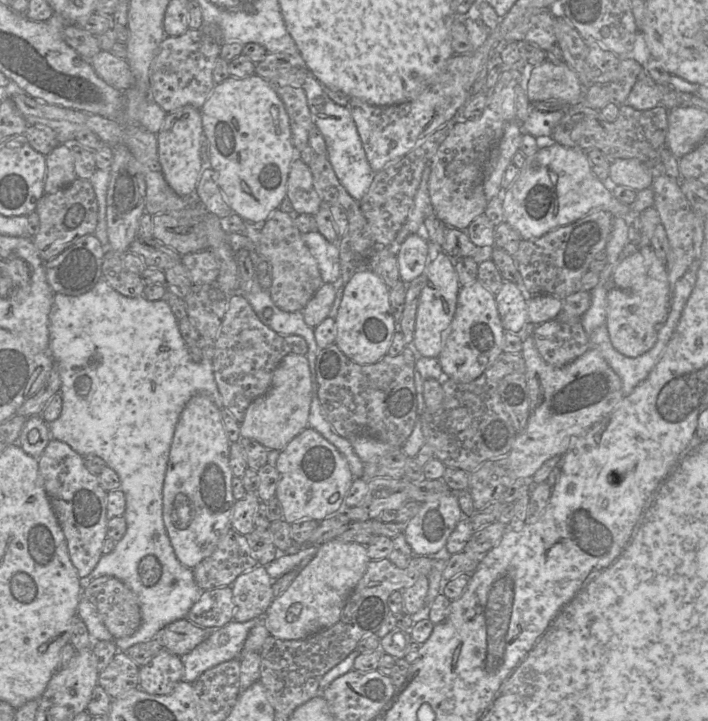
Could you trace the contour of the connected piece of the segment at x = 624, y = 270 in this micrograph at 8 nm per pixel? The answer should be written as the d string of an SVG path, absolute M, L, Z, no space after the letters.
M650 245L642 246L625 257L615 268L612 287L607 294L606 327L612 346L622 355L637 357L656 343L671 303L666 264Z

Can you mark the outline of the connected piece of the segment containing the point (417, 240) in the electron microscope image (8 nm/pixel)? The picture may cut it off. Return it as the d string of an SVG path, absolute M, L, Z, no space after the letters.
M418 233L396 247L400 280L405 284L422 279L428 264L429 241Z

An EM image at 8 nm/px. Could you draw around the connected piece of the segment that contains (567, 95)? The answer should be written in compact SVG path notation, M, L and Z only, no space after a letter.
M548 60L533 68L526 87L530 102L560 100L569 104L582 101L585 90L576 72L565 62Z

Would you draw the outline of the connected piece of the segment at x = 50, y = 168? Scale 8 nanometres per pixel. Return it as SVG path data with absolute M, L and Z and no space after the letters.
M59 144L46 156L44 193L54 193L76 178L74 159L69 144Z

